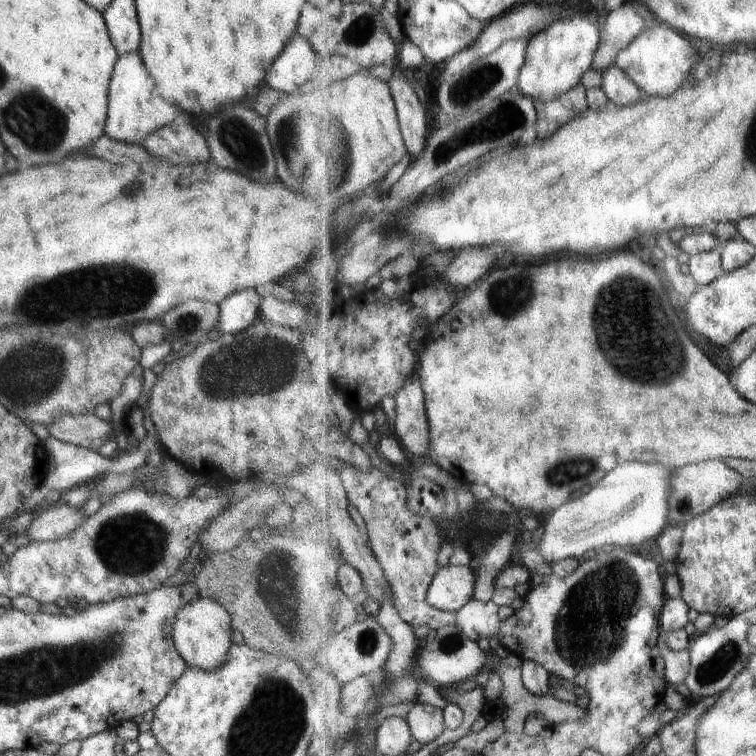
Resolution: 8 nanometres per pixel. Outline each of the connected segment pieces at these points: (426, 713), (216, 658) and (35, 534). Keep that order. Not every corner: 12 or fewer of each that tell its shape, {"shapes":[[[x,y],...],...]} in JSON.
{"shapes":[[[419,702],[408,720],[423,745],[447,729],[444,711]],[[198,596],[170,634],[187,666],[213,670],[232,642],[228,612]],[[44,506],[26,530],[31,543],[56,541],[88,517],[82,508]]]}

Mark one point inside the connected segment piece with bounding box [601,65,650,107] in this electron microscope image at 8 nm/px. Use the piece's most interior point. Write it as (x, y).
(622, 91)

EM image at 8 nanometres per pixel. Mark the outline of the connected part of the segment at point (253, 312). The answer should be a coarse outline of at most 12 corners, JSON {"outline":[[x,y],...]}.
{"outline":[[241,291],[218,304],[220,335],[235,336],[261,315],[260,291]]}

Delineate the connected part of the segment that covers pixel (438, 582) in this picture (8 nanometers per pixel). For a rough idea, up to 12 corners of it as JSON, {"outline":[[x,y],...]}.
{"outline":[[470,567],[437,573],[429,604],[457,614],[474,600]]}

